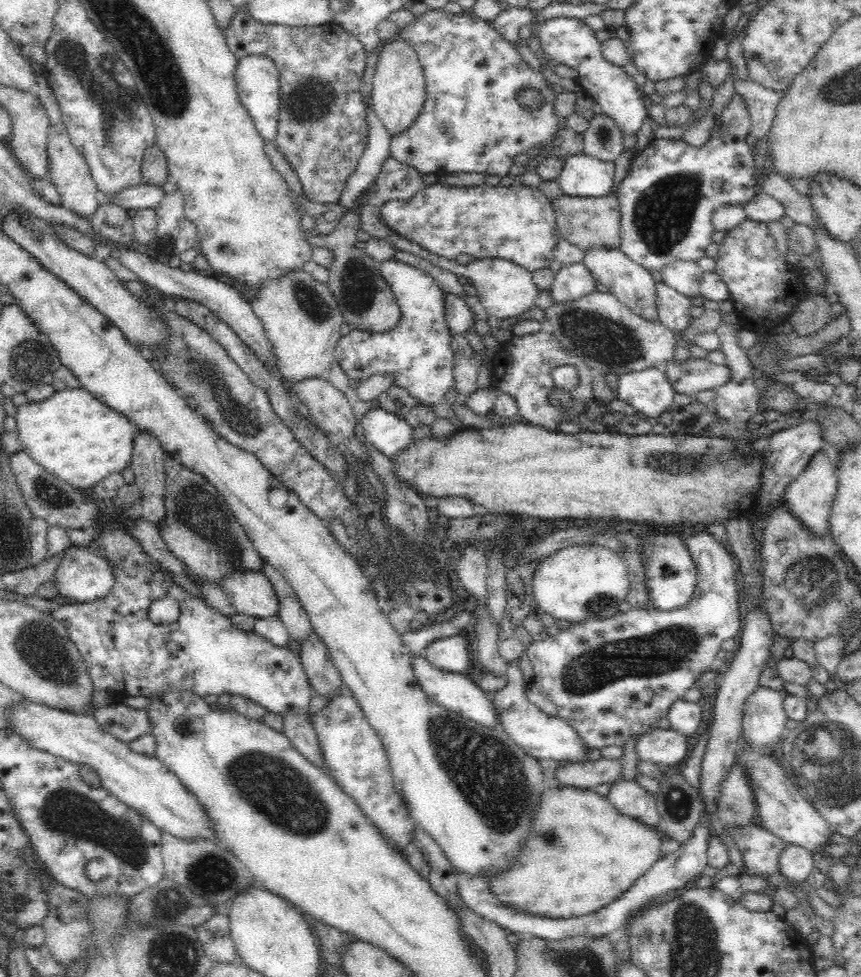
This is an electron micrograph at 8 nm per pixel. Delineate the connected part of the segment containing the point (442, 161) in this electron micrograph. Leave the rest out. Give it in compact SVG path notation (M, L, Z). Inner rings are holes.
M432 9L416 16L415 22L405 29L400 30L398 36L402 40L405 40L419 56L423 75L426 77L425 89L427 98L416 120L404 132L391 137L391 141L389 142L390 155L396 158L396 160L413 166L420 174L430 174L430 172L436 172L436 170L446 170L446 172L478 172L478 174L483 174L484 176L495 174L496 176L503 177L510 174L510 170L517 170L514 168L516 156L526 153L534 147L545 147L555 139L557 132L562 127L562 118L556 114L554 108L557 95L554 93L552 86L542 77L539 71L530 68L512 43L508 42L500 33L492 29L492 25L488 25L485 20L470 17L470 15L466 14L452 15L444 12L443 9ZM530 86L542 93L544 102L538 108L530 109L529 112L526 112L526 109L520 107L520 103L515 100L516 92L518 90L525 90L524 88L530 88Z

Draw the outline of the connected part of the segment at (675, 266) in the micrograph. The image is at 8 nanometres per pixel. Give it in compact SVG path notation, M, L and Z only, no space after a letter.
M673 260L661 270L663 282L687 298L701 297L699 280L704 274L697 262Z

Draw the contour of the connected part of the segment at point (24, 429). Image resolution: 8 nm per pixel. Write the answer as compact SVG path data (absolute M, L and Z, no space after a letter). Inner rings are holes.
M81 386L55 391L46 400L19 406L15 418L18 422L17 436L21 449L44 470L80 490L89 493L110 472L122 472L131 462L135 425L127 416L110 408Z

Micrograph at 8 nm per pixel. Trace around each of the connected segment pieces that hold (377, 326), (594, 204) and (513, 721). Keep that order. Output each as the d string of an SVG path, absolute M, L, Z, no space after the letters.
M346 210L340 224L332 232L326 234L313 234L308 232L307 240L318 247L326 247L334 254L334 260L329 266L328 289L334 296L336 303L340 306L340 311L344 321L354 325L356 329L371 331L374 333L384 333L393 330L400 321L401 311L396 298L391 292L390 285L379 274L379 264L364 250L354 246L357 242L356 233L360 224L360 215Z
M615 191L598 198L562 195L551 201L560 236L575 244L584 251L584 254L594 247L620 248L621 214L620 203Z
M518 658L510 660L507 663L507 684L505 687L498 689L493 700L494 708L499 716L499 722L508 736L524 752L534 758L542 760L555 760L558 762L580 763L588 760L590 748L584 744L584 741L578 736L578 733L564 719L557 714L548 716L540 711L534 703L526 699L524 693L524 680Z

